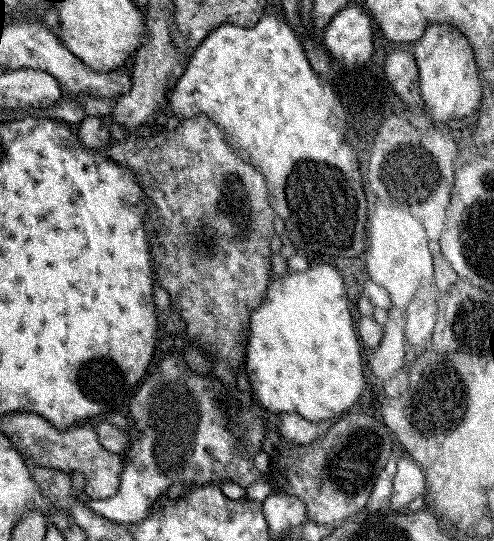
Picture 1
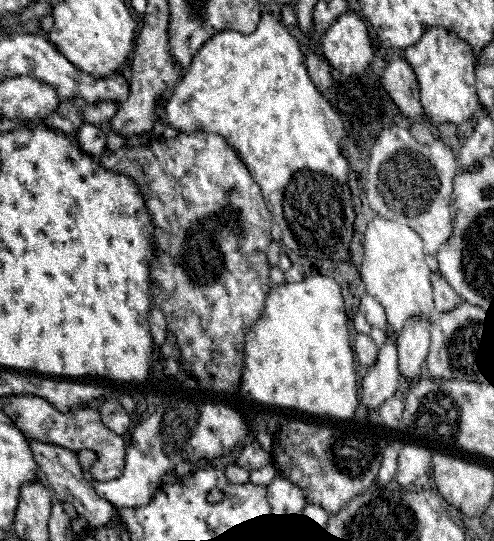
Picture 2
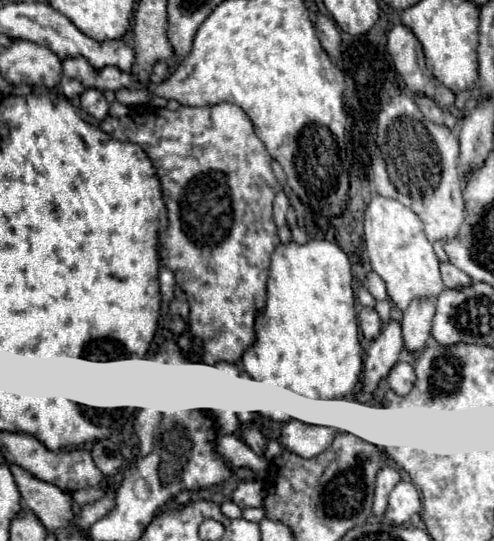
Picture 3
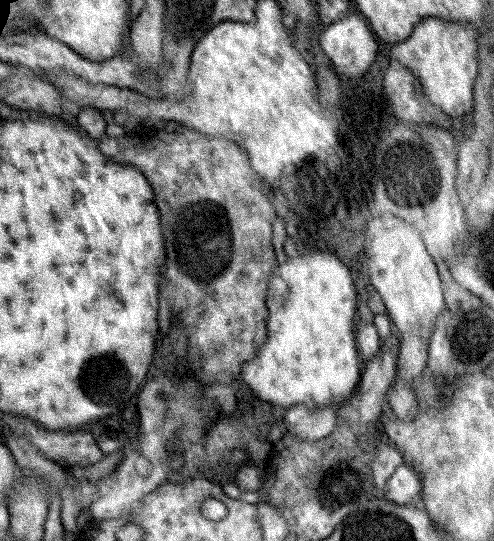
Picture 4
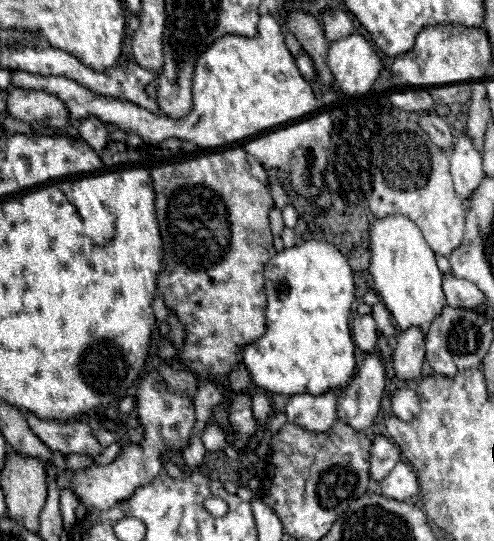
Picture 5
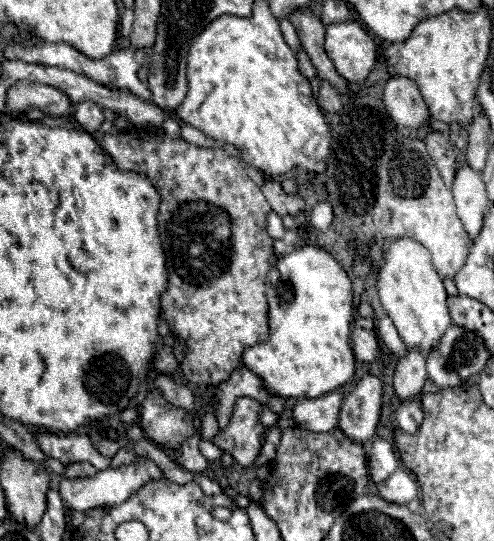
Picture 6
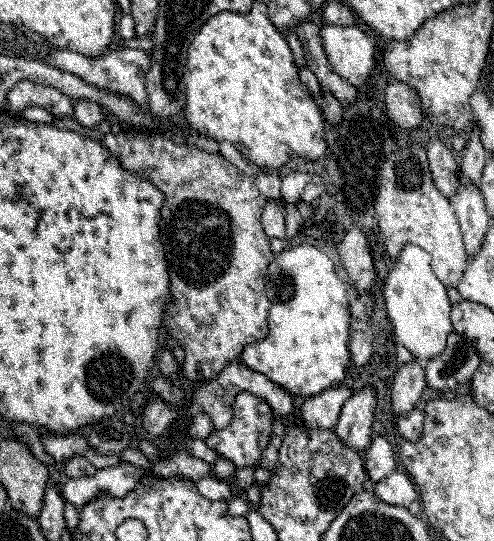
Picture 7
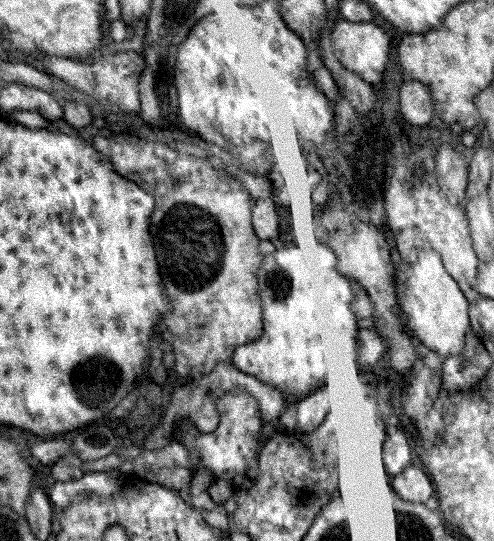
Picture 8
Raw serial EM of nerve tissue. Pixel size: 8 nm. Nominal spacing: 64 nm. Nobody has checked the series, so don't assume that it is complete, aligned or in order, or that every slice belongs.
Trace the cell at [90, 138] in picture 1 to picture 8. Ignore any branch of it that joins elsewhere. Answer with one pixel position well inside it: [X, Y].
[76, 112]

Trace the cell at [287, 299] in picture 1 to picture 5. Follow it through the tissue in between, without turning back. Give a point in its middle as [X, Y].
[309, 348]

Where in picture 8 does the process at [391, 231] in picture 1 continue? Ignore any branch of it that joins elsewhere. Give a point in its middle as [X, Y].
[440, 310]

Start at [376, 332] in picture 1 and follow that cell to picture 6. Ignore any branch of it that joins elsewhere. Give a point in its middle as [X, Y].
[365, 347]

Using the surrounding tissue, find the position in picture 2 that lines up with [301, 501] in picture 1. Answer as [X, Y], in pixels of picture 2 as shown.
[306, 481]

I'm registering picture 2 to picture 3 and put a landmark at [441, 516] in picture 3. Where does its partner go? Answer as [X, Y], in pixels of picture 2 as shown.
[449, 474]

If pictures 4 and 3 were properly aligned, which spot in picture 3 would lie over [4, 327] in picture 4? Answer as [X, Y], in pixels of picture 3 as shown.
[5, 311]

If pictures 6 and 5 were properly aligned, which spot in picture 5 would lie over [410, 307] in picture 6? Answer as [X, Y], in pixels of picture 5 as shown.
[407, 295]

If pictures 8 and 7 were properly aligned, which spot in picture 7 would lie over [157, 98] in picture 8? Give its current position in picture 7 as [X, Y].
[165, 95]

